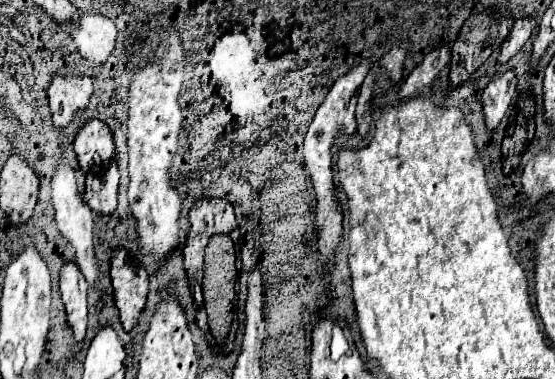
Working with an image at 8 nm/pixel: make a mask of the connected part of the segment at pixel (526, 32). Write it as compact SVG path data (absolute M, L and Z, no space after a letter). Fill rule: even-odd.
M523 16L519 20L515 20L511 32L507 34L505 42L501 44L501 54L499 54L499 62L507 62L511 56L515 56L519 52L519 48L531 38L533 30L535 30L537 22L535 16Z

